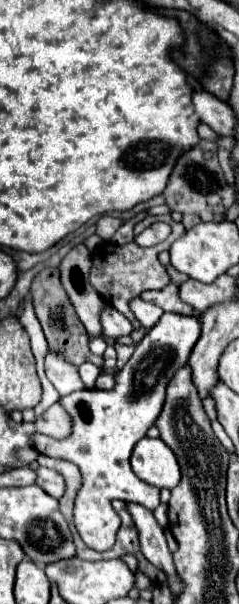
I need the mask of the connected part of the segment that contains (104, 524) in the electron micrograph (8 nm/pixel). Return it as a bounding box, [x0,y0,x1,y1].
[33,313,201,551]

